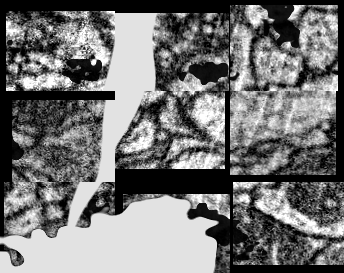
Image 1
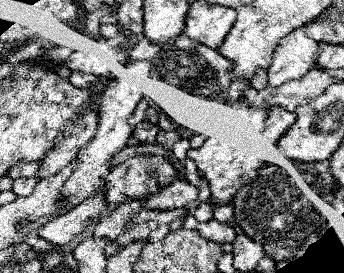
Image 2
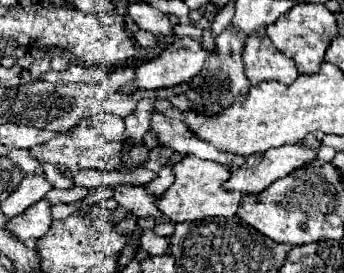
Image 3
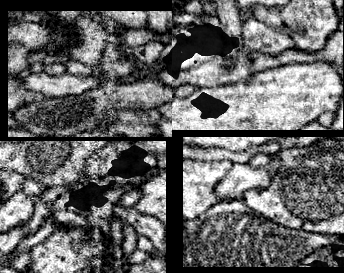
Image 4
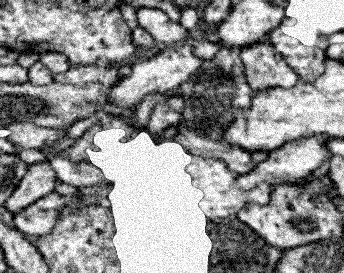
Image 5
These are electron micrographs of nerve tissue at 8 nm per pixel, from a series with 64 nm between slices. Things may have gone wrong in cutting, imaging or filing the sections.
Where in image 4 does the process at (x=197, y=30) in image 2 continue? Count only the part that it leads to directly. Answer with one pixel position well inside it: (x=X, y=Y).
(x=257, y=37)

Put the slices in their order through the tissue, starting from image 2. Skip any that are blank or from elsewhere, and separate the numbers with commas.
2, 5, 3, 1, 4

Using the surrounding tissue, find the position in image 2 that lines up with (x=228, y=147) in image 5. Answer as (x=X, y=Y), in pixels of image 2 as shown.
(x=232, y=96)

